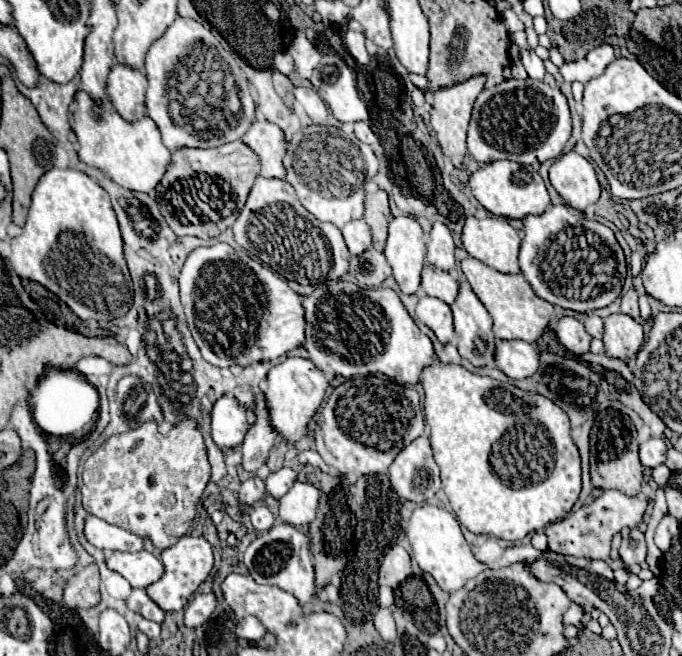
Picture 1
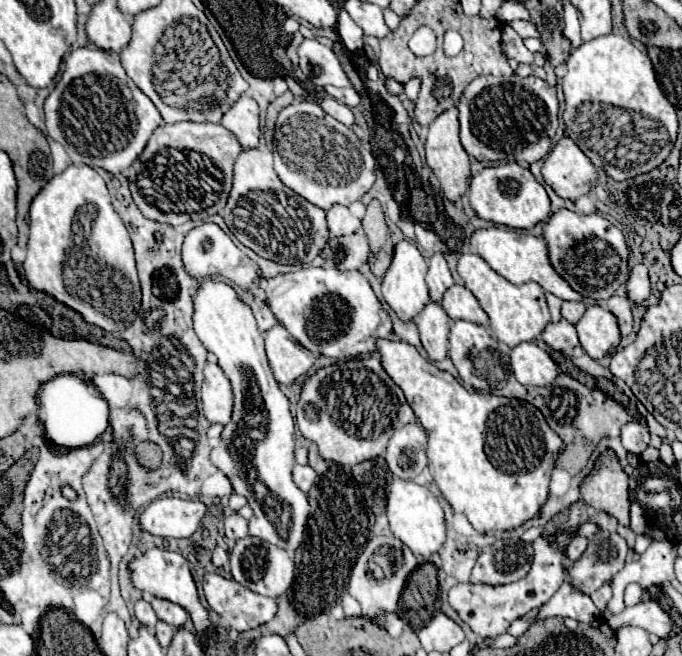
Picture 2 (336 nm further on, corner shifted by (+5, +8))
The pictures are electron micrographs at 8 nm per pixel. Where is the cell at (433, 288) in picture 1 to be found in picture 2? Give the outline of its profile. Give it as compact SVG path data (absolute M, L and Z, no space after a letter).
M459 284L451 286L445 292L441 306L447 312L447 316L453 320L469 320L469 322L475 322L481 326L489 326L489 316L479 306L479 302L471 294L471 290L467 290L465 286L459 286Z

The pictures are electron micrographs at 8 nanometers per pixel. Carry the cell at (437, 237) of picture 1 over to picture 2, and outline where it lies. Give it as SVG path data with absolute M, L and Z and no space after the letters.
M433 254L429 260L429 272L427 272L427 286L429 286L429 294L431 300L441 304L443 294L453 286L453 276L447 268L447 262L443 258L443 254Z

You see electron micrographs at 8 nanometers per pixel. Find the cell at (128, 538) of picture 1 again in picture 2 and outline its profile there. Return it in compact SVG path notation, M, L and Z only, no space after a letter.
M159 498L141 514L141 528L163 538L189 538L201 524L207 506L201 500Z

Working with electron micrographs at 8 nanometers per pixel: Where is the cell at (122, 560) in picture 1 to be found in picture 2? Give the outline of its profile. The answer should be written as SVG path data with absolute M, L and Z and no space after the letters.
M151 548L141 558L133 560L129 564L129 570L131 570L131 580L133 580L135 588L139 588L139 590L143 590L155 598L163 598L163 600L169 600L173 604L183 606L189 612L197 632L203 632L211 626L209 610L199 602L199 594L197 594L197 586L195 586L195 580L191 576L191 570L189 570L189 562L181 554L169 552L165 548L163 550Z

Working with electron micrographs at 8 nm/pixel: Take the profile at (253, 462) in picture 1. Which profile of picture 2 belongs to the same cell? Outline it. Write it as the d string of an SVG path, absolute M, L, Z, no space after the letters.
M205 280L193 294L193 328L203 346L217 356L225 376L233 384L233 418L221 432L221 442L211 450L211 462L229 478L233 492L247 498L253 510L249 534L263 538L283 550L295 552L303 542L309 502L291 478L295 466L295 428L289 400L275 382L267 364L263 332L257 328L251 306L247 306L233 286L219 280Z

